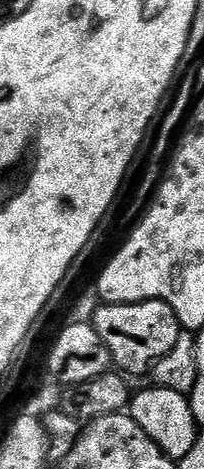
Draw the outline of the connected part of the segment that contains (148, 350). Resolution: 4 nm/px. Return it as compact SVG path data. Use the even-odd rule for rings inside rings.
M137 302L136 304L102 304L92 317L92 325L104 340L110 353L110 361L123 375L149 375L151 366L172 348L183 334L176 312L163 302Z

